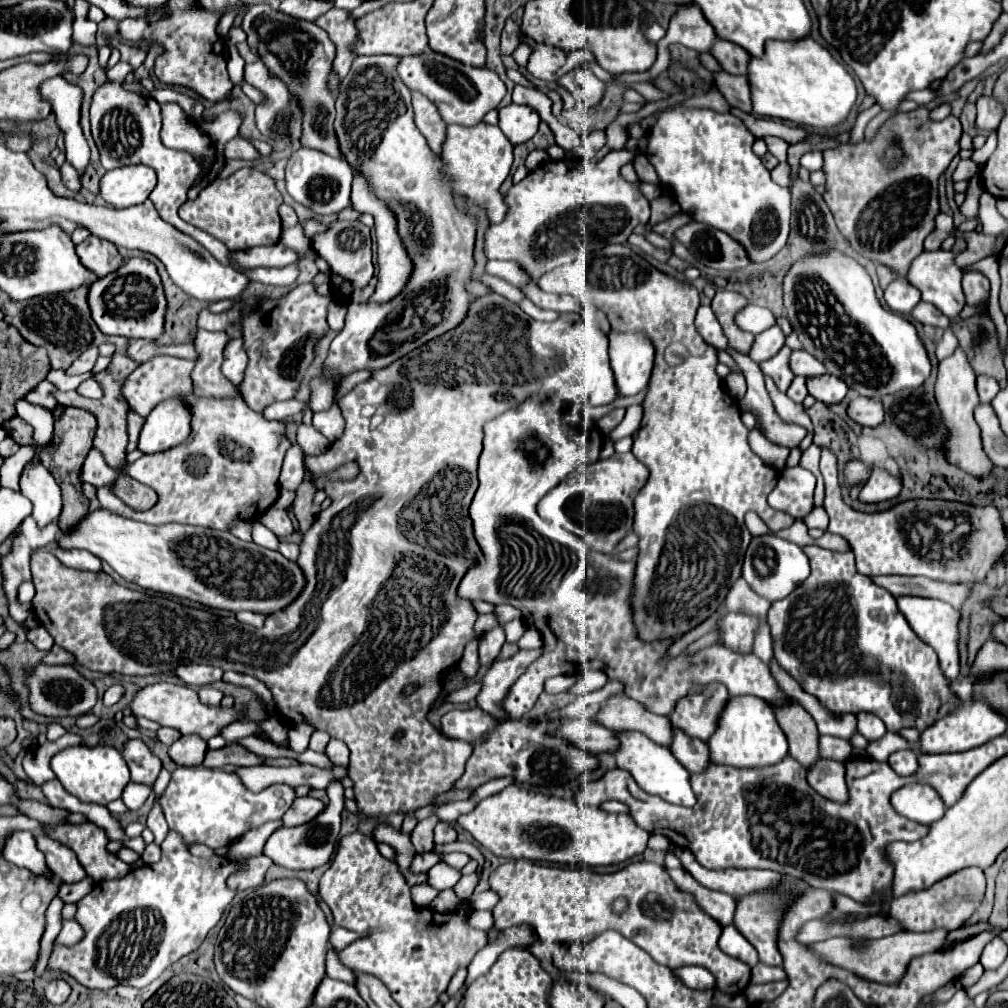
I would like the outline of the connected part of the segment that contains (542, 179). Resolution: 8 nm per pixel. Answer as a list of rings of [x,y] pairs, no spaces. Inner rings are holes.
[[[610,152],[598,164],[580,164],[568,170],[566,160],[548,160],[532,170],[522,182],[512,186],[506,194],[510,212],[502,224],[494,224],[486,230],[486,256],[496,260],[516,260],[532,280],[538,280],[544,272],[562,264],[562,250],[578,248],[578,240],[586,250],[598,250],[608,244],[624,244],[638,224],[650,220],[648,200],[640,194],[638,184],[622,180],[620,168],[632,162],[632,152]]]

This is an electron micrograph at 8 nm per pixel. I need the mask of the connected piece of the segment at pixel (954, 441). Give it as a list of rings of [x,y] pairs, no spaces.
[[[958,346],[952,356],[940,362],[938,366],[938,380],[936,380],[936,400],[942,412],[942,420],[950,432],[950,440],[946,444],[948,460],[956,464],[958,468],[970,472],[972,476],[986,476],[992,470],[992,462],[982,450],[982,438],[980,428],[974,420],[974,408],[980,402],[976,392],[976,374],[972,372],[972,366],[968,364],[966,352]]]

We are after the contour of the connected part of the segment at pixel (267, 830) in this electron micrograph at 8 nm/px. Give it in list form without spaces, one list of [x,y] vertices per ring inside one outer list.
[[[266,822],[246,834],[242,834],[240,838],[236,838],[230,846],[228,846],[228,858],[230,860],[242,860],[242,858],[250,858],[250,856],[260,856],[262,848],[266,844],[266,840],[270,838],[270,834],[280,828],[282,822]]]

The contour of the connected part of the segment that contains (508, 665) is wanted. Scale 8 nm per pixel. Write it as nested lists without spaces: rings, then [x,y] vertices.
[[[543,647],[538,650],[518,650],[512,658],[506,658],[506,660],[496,660],[484,680],[482,680],[482,690],[476,698],[478,706],[492,714],[494,718],[506,718],[506,714],[498,708],[498,702],[506,696],[508,688],[516,682],[516,678],[520,674],[524,674],[524,670],[534,662],[538,660],[540,656],[544,654]]]

